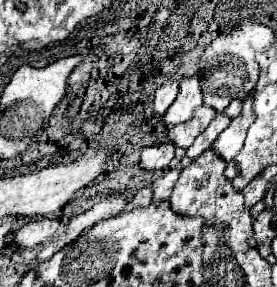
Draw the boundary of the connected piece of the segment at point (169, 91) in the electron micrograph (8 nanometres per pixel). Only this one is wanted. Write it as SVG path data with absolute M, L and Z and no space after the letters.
M170 81L170 83L164 83L162 87L156 89L156 97L154 97L156 113L160 113L160 115L166 113L166 109L174 103L174 99L178 95L178 87L180 87L178 81Z

